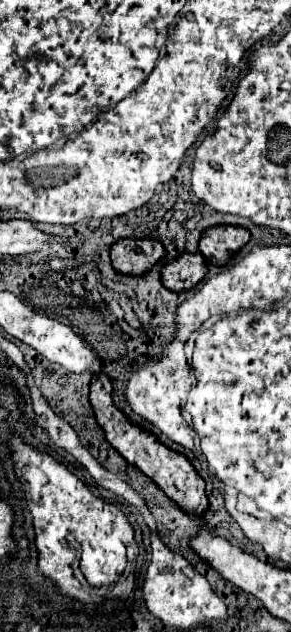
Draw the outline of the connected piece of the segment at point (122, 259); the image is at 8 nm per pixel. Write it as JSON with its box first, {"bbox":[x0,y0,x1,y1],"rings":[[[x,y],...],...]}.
{"bbox":[111,239,165,275],"rings":[[[119,239],[111,245],[111,265],[125,275],[141,275],[163,259],[165,249],[157,239]]]}

